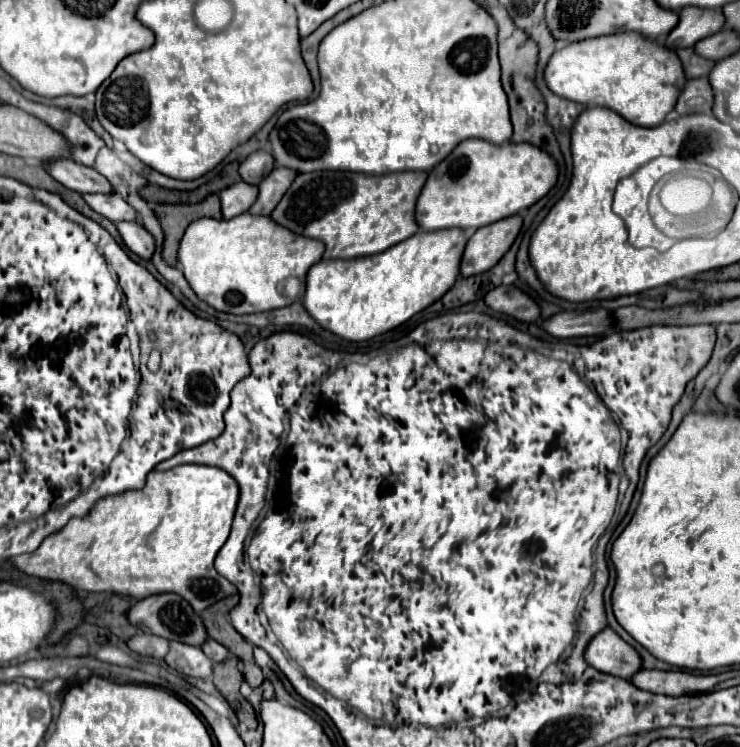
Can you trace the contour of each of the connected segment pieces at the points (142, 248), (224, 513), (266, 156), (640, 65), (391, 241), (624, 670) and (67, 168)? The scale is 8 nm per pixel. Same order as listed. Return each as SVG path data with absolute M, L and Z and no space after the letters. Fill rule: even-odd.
M117 222L115 224L123 236L123 242L125 246L135 252L137 256L145 258L145 260L151 260L153 258L153 252L155 252L155 240L153 236L141 226L141 224L135 224L135 222Z
M183 464L165 472L153 470L149 472L147 484L141 490L119 492L117 496L105 496L105 500L97 500L89 516L69 520L69 524L61 528L57 536L47 536L37 552L9 558L9 562L27 576L63 582L73 590L113 592L129 598L175 592L185 598L195 612L201 612L215 600L237 592L233 584L213 566L219 548L229 536L237 500L239 486L221 468Z
M257 150L251 156L247 156L247 160L239 166L239 174L247 184L257 186L263 180L263 174L267 176L269 170L275 168L275 160L271 156L271 152L265 150Z
M619 32L617 36L601 36L593 40L581 40L577 44L567 44L561 50L555 50L547 68L545 68L547 86L561 98L581 102L581 104L595 104L605 106L621 114L627 122L637 126L657 126L665 120L665 116L675 108L677 96L685 86L685 70L679 56L661 46L655 40L645 40L637 36L637 32Z
M309 172L299 174L283 200L277 204L277 208L271 212L271 218L309 238L323 240L327 250L323 258L357 258L357 256L369 256L385 252L387 248L407 240L419 230L419 224L413 216L417 196L421 194L421 188L427 180L427 172L393 172L389 176L361 176L361 172Z
M605 628L589 642L585 660L599 672L613 674L625 680L631 680L631 676L643 668L641 656L637 654L637 650L629 646L611 628Z
M71 158L55 160L53 164L45 164L45 168L55 180L79 194L115 194L115 188L105 180L105 176L95 168L73 162Z

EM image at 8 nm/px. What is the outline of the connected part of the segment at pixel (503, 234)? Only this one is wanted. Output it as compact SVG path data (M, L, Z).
M515 214L479 228L467 242L465 256L461 262L461 276L473 276L491 270L511 248L521 226L523 216Z

